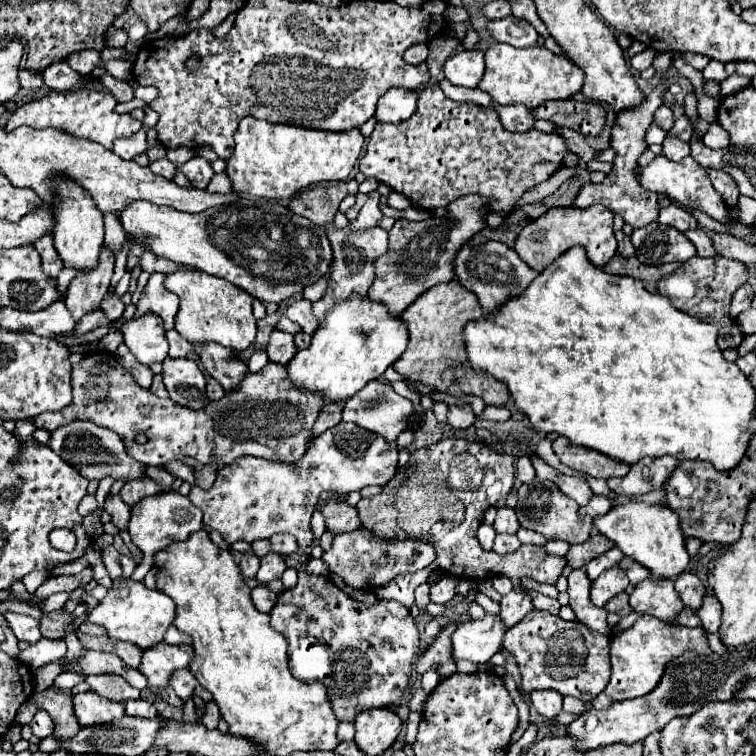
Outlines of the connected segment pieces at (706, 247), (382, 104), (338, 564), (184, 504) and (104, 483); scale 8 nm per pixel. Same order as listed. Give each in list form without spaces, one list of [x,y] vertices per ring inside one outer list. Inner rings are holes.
[[[696,228],[696,230],[688,230],[684,234],[698,250],[698,256],[714,256],[714,250],[712,250],[712,240],[710,236],[702,230],[702,228]]]
[[[394,88],[388,90],[380,100],[378,100],[378,110],[376,110],[376,120],[378,122],[402,122],[404,118],[410,118],[414,114],[414,108],[418,104],[418,92],[416,90],[402,90]]]
[[[358,528],[348,534],[336,534],[332,548],[324,552],[322,560],[330,566],[330,572],[338,574],[348,586],[372,590],[388,584],[398,574],[404,574],[404,562],[408,562],[408,550],[412,550],[412,544],[404,542],[422,542],[422,540],[402,540],[398,544],[382,542],[382,538],[374,538],[370,530]]]
[[[168,492],[168,494],[142,498],[142,502],[132,506],[132,516],[130,516],[130,522],[128,522],[130,538],[136,544],[136,548],[144,554],[144,558],[138,564],[132,578],[142,580],[148,574],[148,570],[152,568],[154,554],[166,550],[172,542],[186,540],[196,530],[202,530],[202,512],[186,496],[180,496],[178,492]]]
[[[108,476],[103,478],[99,482],[97,491],[95,493],[95,498],[98,502],[98,508],[100,510],[102,510],[104,507],[106,496],[109,494],[113,482],[114,482],[114,479]]]

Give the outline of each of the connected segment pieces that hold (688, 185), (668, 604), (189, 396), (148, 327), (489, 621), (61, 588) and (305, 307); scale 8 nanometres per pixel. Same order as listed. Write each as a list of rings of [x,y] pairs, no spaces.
[[[656,156],[644,170],[642,170],[642,186],[650,192],[656,192],[656,194],[664,194],[668,198],[674,198],[678,200],[680,204],[684,206],[690,206],[690,208],[696,208],[696,210],[702,210],[706,212],[712,220],[724,224],[724,226],[730,226],[734,224],[736,220],[732,218],[726,202],[722,202],[722,194],[718,194],[714,190],[714,186],[710,184],[710,178],[706,174],[706,170],[702,170],[702,166],[698,166],[698,162],[692,158],[692,156],[686,156],[682,158],[680,162],[672,162],[668,160],[666,156]]]
[[[646,578],[636,586],[630,594],[630,606],[634,612],[650,614],[662,622],[674,622],[684,608],[672,580],[654,584],[652,578]]]
[[[166,358],[162,366],[164,366],[162,376],[164,376],[166,390],[176,404],[192,410],[200,410],[210,402],[204,390],[206,378],[198,368],[196,360]]]
[[[156,314],[132,318],[122,326],[124,344],[138,358],[138,362],[150,366],[162,362],[168,356],[168,340],[164,322]]]
[[[486,614],[480,620],[458,624],[458,630],[452,636],[452,658],[476,664],[488,662],[502,650],[506,630],[508,626],[502,622],[500,614]]]
[[[92,568],[82,570],[78,576],[50,576],[42,586],[36,588],[34,596],[44,600],[56,592],[72,592],[76,588],[86,586],[90,580],[92,580]]]
[[[298,300],[298,302],[294,302],[294,304],[286,310],[286,316],[288,316],[290,320],[298,322],[304,332],[314,332],[316,326],[319,324],[316,318],[312,318],[312,304],[310,304],[308,300]]]

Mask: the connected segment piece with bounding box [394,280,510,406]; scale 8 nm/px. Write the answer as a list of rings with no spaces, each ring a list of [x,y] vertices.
[[[456,280],[432,286],[428,292],[418,296],[418,300],[406,312],[402,312],[400,318],[410,332],[410,342],[398,362],[394,362],[396,372],[408,380],[434,386],[438,392],[448,392],[450,396],[462,398],[472,394],[492,406],[506,404],[510,396],[506,384],[490,378],[490,374],[474,370],[466,358],[466,346],[462,346],[462,326],[466,326],[468,320],[482,318],[482,306],[478,298],[474,298],[474,292],[466,290]]]

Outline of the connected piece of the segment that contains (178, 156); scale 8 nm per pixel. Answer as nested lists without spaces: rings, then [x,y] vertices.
[[[182,146],[182,148],[174,148],[174,150],[168,150],[168,160],[174,162],[176,168],[180,168],[180,166],[182,166],[184,162],[188,162],[192,156],[194,156],[194,150],[192,150],[192,148],[186,148],[186,146]]]

